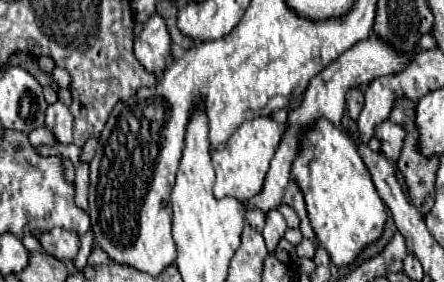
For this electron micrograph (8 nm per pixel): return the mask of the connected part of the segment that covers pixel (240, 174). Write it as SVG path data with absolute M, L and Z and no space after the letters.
M257 117L257 119L245 121L233 133L233 137L225 145L225 149L211 153L213 167L215 167L215 173L217 173L213 195L217 199L233 197L241 205L249 203L255 195L259 195L261 189L263 189L263 183L265 183L265 175L269 171L269 163L271 163L271 159L273 159L273 155L275 155L275 151L279 147L281 135L283 135L281 125L277 125L269 117Z

